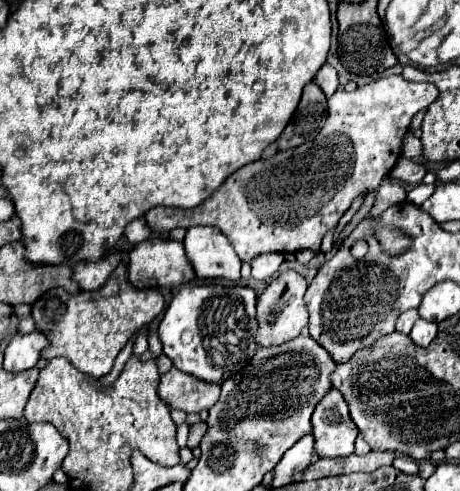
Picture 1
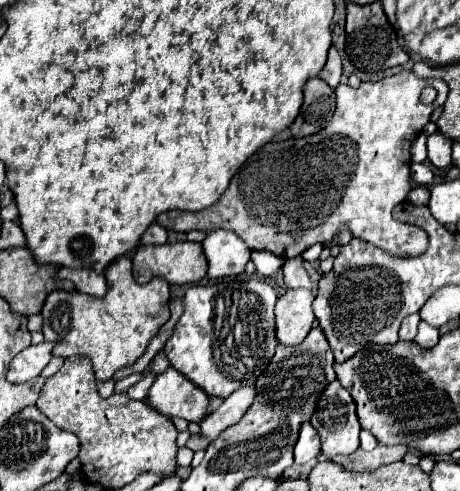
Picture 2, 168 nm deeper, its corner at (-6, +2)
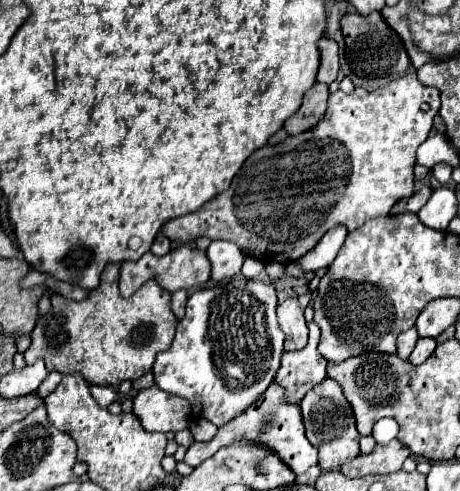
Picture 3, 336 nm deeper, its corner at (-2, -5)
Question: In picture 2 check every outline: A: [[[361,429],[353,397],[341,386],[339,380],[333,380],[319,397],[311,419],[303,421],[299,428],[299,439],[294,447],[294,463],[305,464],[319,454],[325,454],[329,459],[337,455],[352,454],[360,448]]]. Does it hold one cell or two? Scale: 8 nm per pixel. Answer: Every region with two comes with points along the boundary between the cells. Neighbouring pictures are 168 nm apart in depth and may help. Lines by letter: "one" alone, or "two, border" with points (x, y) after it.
A: two, border (308, 421), (319, 438), (320, 453)

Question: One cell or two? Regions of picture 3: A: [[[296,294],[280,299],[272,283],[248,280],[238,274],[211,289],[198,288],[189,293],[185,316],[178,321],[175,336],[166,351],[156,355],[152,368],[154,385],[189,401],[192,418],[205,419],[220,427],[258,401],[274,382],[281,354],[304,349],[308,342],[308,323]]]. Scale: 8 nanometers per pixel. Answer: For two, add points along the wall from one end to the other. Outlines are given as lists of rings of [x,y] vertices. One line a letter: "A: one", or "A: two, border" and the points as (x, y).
A: two, border (279, 298), (275, 307), (275, 316), (278, 328), (283, 333), (284, 350)

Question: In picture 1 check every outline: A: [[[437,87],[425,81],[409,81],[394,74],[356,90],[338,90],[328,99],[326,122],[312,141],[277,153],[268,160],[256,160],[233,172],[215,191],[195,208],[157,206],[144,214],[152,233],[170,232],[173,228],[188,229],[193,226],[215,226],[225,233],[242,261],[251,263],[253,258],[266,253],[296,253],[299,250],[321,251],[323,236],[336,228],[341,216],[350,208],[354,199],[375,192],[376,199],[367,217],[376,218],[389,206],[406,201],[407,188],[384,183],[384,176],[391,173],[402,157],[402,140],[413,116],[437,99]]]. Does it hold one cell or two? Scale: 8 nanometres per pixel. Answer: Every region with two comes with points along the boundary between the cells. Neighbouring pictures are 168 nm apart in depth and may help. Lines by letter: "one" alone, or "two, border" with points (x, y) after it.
A: one

